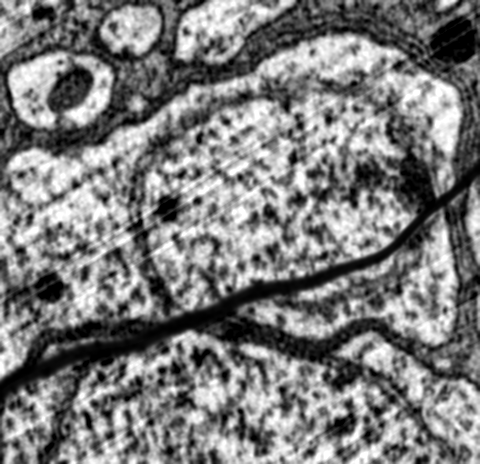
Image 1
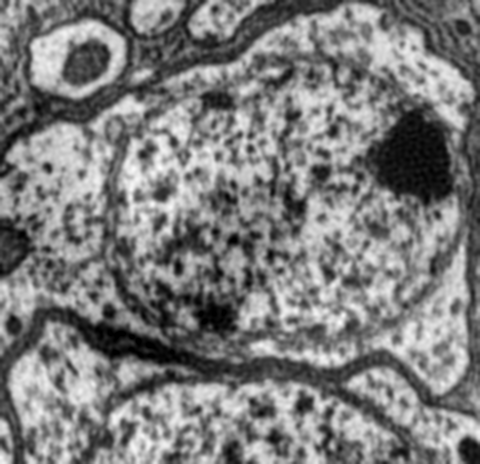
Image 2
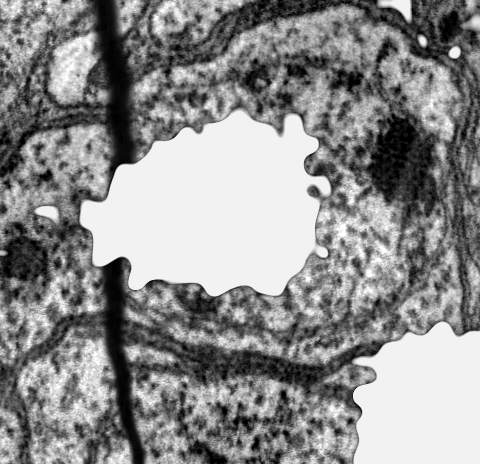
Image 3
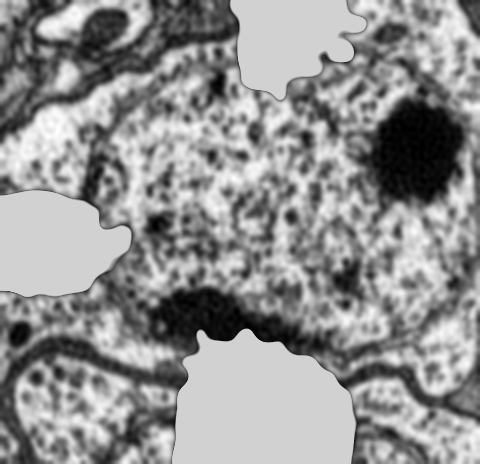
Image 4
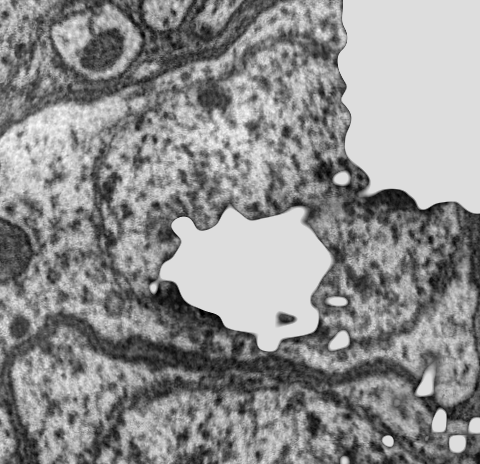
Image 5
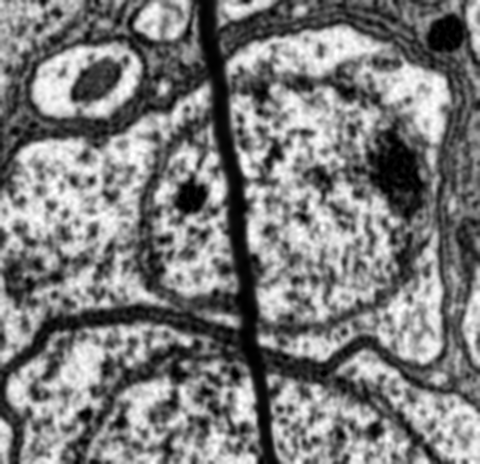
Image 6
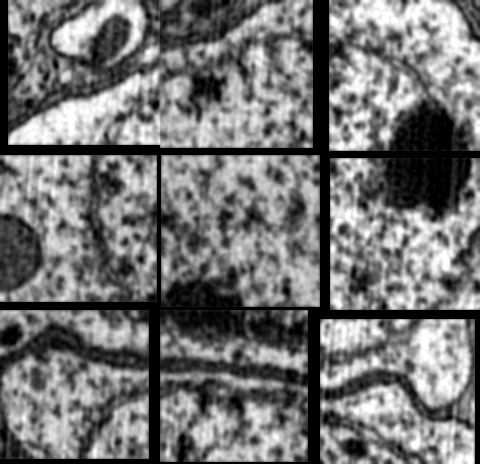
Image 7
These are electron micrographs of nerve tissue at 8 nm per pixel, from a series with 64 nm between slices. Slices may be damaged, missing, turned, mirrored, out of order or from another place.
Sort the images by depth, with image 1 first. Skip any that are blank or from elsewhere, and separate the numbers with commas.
1, 6, 3, 2, 5, 7, 4

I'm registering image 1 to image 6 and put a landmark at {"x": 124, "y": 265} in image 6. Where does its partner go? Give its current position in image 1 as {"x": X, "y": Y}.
{"x": 122, "y": 280}

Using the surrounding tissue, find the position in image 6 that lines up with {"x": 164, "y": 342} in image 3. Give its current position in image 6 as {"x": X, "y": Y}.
{"x": 201, "y": 337}

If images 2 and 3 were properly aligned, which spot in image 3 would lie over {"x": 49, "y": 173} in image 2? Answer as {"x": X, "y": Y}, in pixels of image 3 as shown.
{"x": 66, "y": 168}

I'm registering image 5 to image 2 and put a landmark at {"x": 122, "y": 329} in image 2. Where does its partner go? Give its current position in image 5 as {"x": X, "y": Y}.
{"x": 128, "y": 319}

